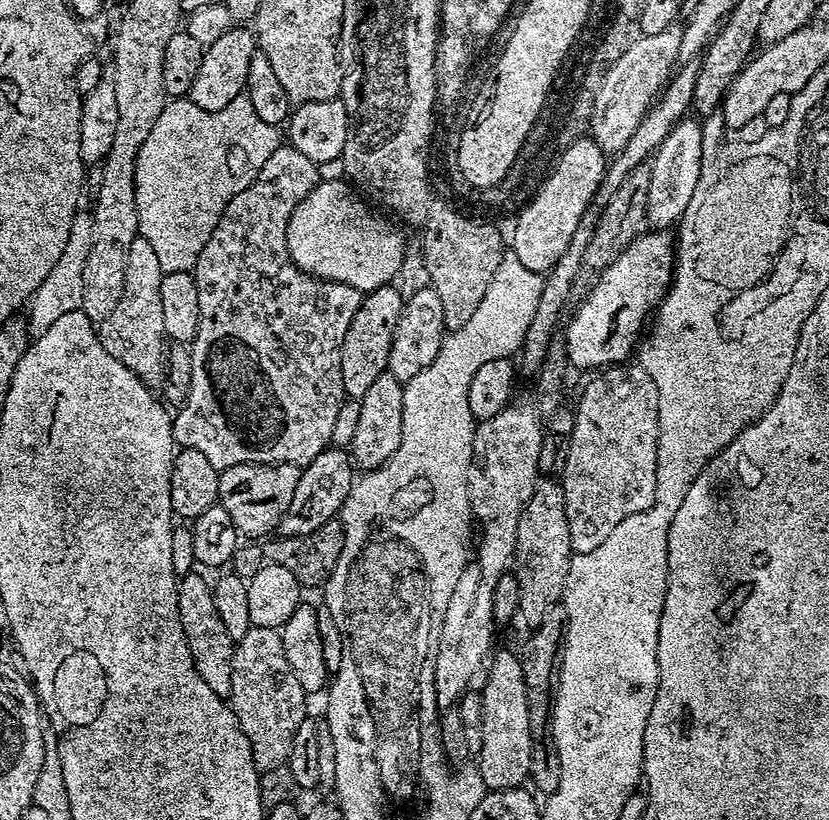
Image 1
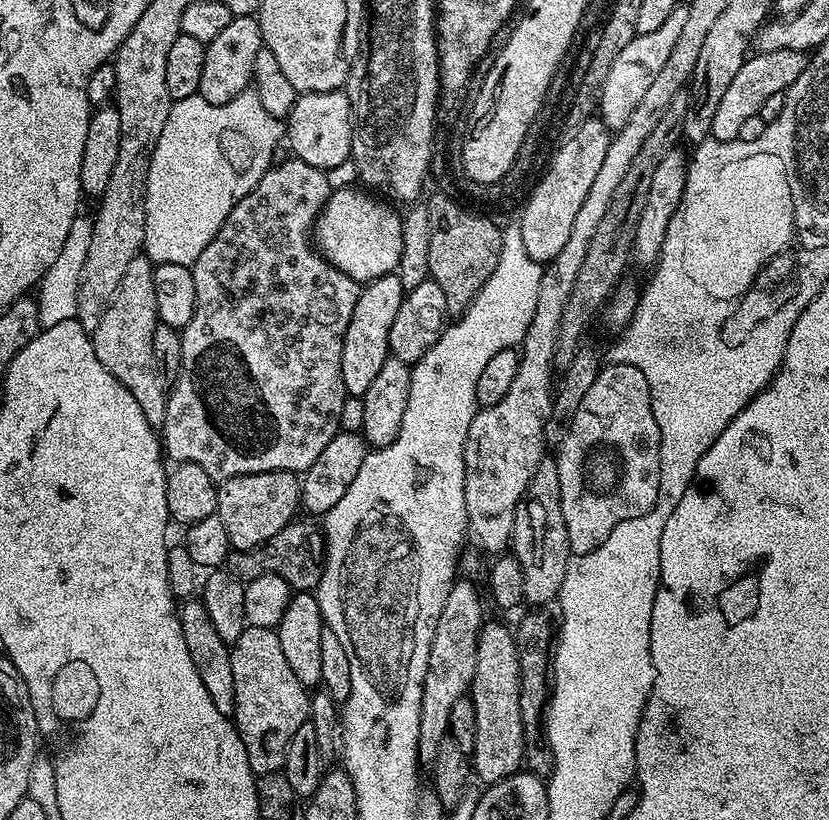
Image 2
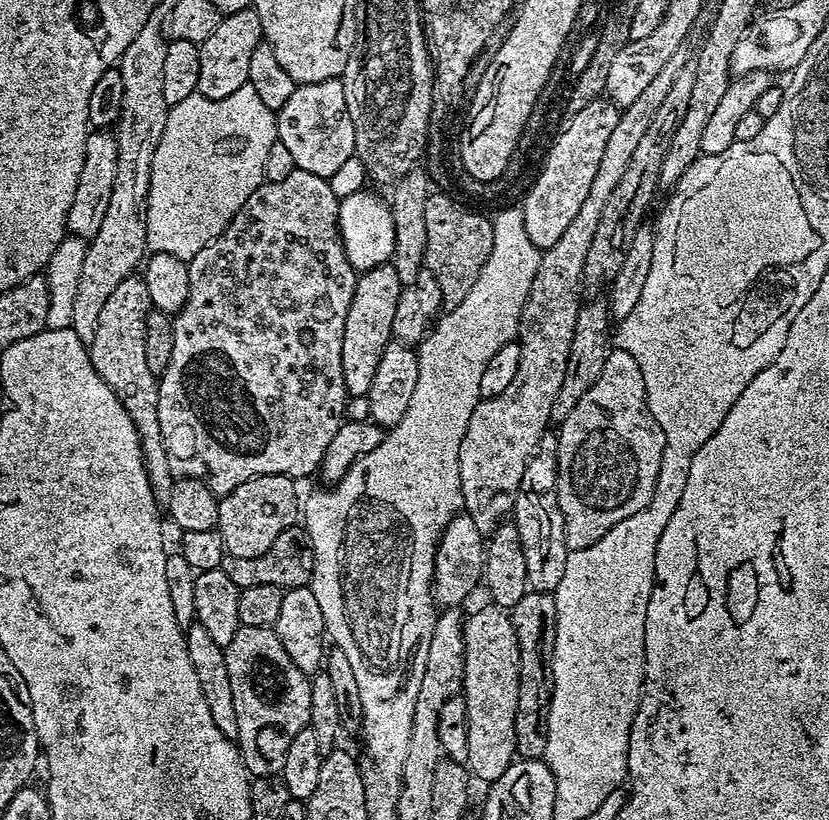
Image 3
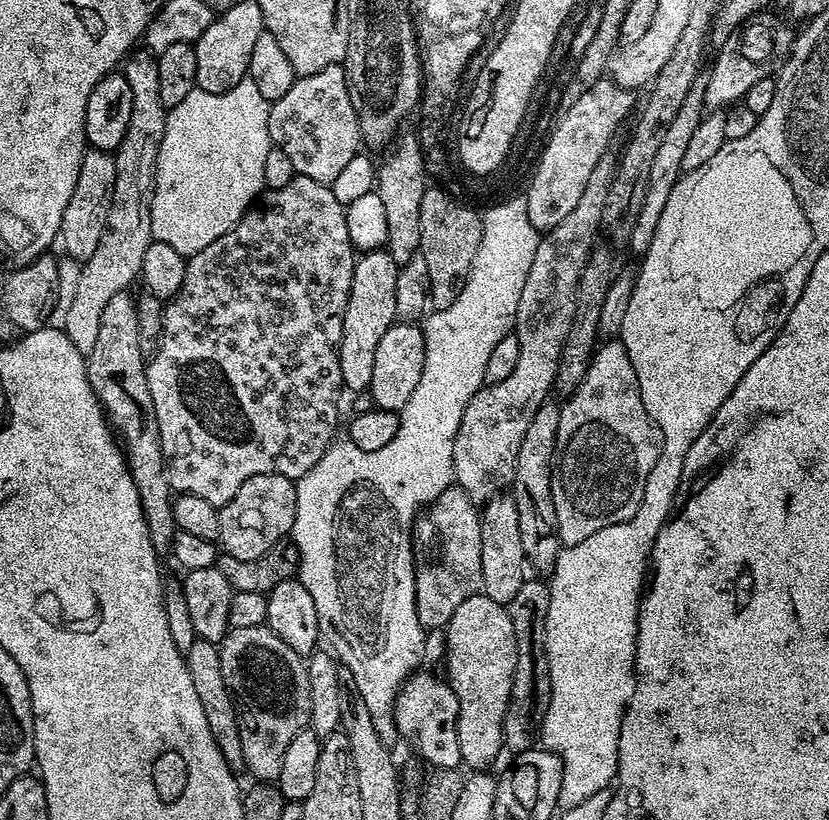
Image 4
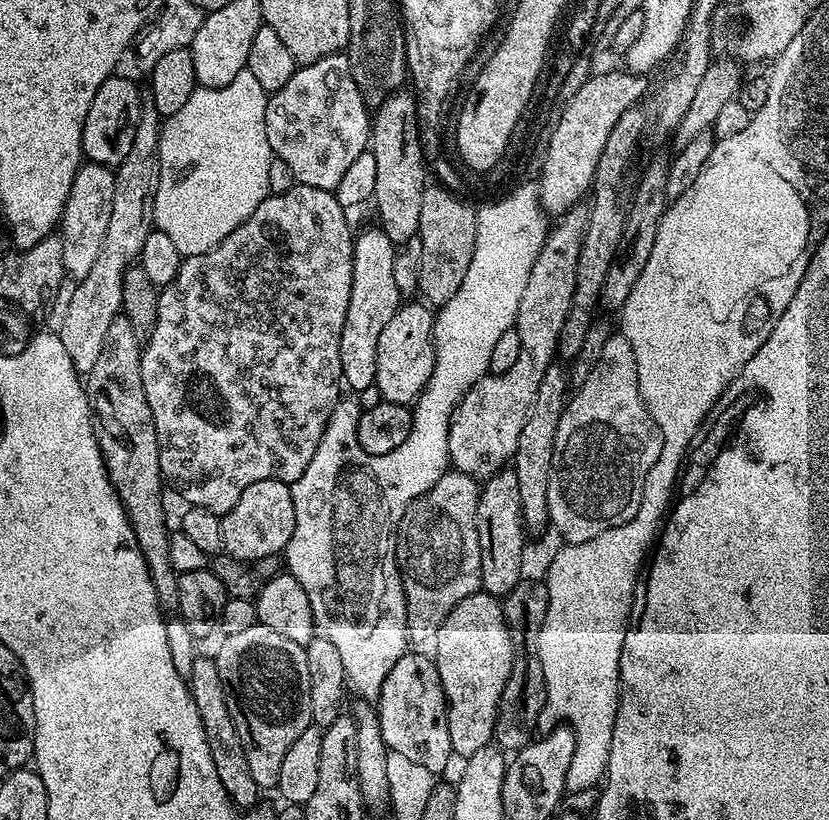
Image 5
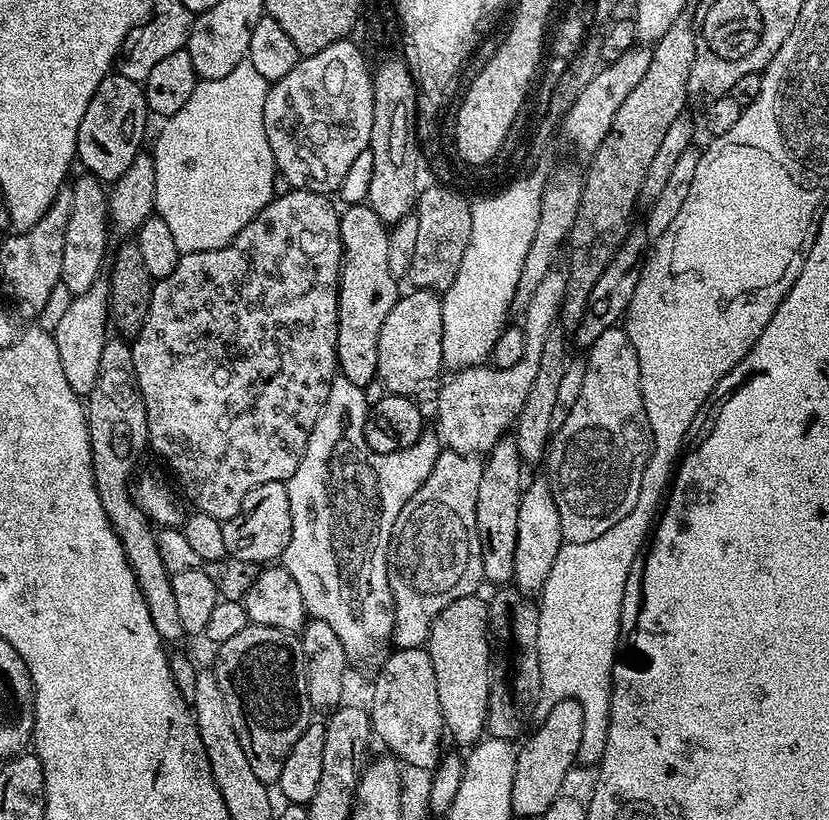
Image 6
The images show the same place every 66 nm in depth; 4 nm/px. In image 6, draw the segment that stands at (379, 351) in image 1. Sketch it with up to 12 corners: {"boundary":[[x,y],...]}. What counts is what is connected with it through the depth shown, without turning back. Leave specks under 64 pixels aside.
{"boundary":[[340,212],[336,363],[376,380],[378,334],[398,298],[389,225]]}

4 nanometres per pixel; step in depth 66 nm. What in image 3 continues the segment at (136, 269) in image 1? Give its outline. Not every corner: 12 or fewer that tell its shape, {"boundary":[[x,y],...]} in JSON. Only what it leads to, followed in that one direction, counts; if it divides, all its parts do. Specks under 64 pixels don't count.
{"boundary":[[143,275],[118,282],[88,345],[138,430],[156,503],[174,477],[146,358]]}

